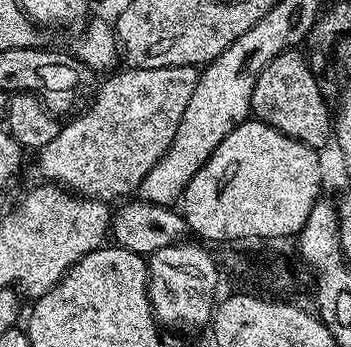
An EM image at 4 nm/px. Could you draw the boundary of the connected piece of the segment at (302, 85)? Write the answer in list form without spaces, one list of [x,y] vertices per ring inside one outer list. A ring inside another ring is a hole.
[[[299,51],[277,55],[263,68],[253,87],[251,113],[266,125],[273,126],[285,136],[297,139],[316,151],[322,150],[322,145],[326,141],[330,142],[333,137],[332,110],[327,110],[323,89]]]

